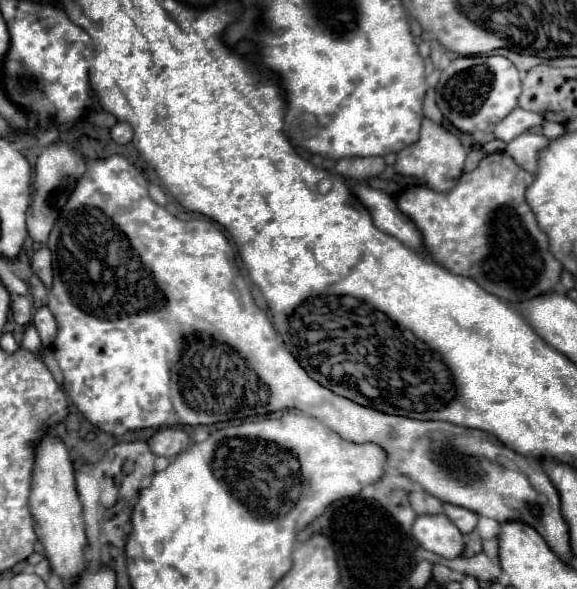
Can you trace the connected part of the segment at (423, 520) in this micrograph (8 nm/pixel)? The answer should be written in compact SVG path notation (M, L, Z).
M444 514L416 516L412 534L424 550L430 550L444 558L456 558L464 552L460 530Z

